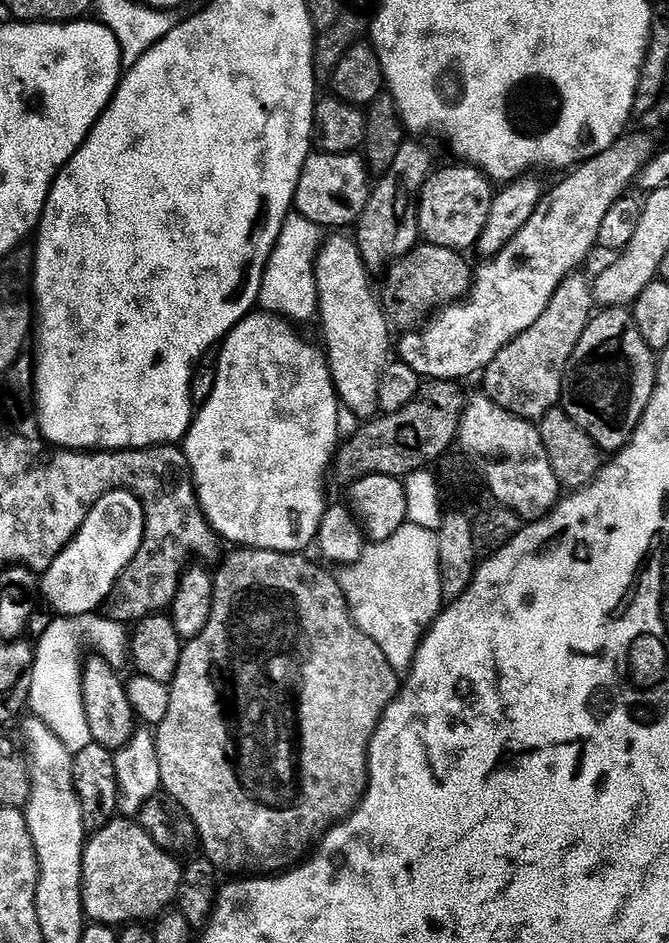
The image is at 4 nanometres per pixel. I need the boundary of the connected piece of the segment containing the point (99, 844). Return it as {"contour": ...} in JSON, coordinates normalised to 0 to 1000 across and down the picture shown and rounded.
{"contour":[[[167,867],[130,888],[123,910],[123,957],[136,979],[184,982],[238,972],[269,949],[269,916],[202,869]]]}

